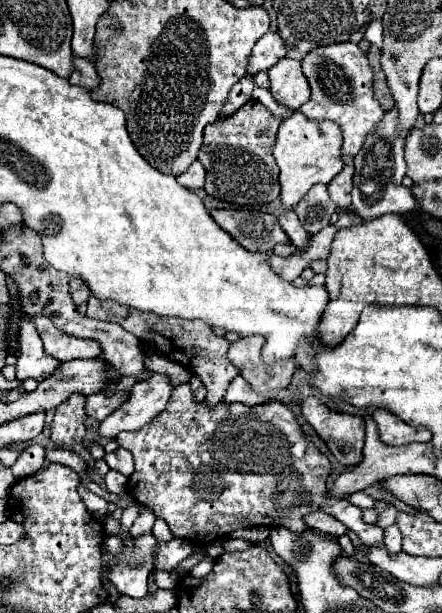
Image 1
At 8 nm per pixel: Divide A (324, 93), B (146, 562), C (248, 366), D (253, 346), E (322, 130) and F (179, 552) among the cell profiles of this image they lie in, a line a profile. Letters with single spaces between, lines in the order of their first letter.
A
B
C D
E
F

